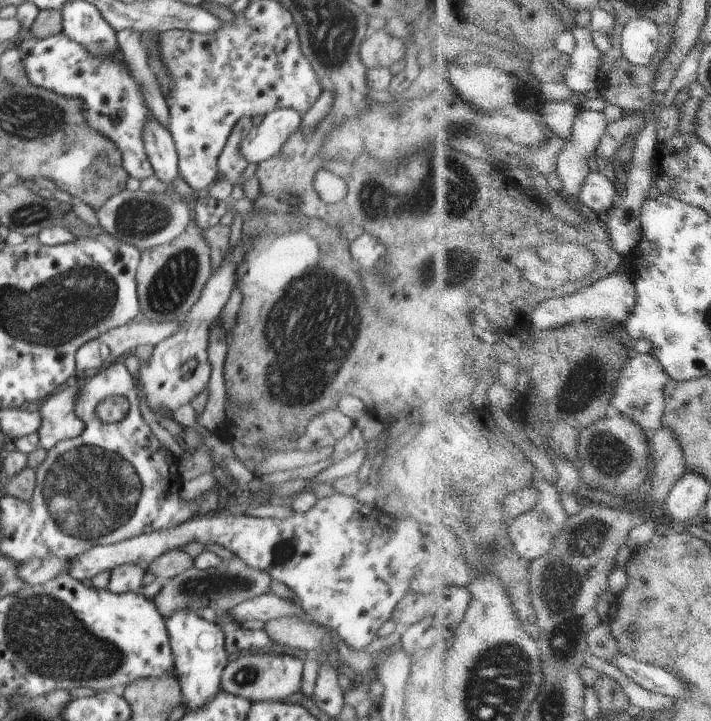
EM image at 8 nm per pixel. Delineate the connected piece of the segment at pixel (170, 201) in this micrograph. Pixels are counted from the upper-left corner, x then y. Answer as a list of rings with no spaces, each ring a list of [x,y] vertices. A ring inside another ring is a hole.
[[[172,187],[157,193],[126,188],[114,194],[97,210],[97,217],[107,234],[144,251],[167,244],[182,235],[193,220],[192,204],[192,199],[183,198]]]

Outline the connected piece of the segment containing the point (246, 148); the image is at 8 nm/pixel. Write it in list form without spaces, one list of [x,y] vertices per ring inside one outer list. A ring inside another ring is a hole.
[[[277,109],[266,114],[264,120],[241,141],[240,155],[248,163],[257,165],[269,160],[299,130],[302,120],[302,115],[293,109]]]

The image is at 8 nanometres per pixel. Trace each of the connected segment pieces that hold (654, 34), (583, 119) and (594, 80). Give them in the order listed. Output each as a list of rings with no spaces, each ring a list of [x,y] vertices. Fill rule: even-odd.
[[[635,17],[623,34],[623,50],[634,65],[648,65],[658,55],[662,26],[652,17]]]
[[[583,111],[578,116],[574,126],[573,136],[570,142],[566,144],[557,157],[557,175],[563,186],[559,190],[562,198],[576,198],[580,196],[583,187],[586,185],[588,176],[592,173],[589,166],[589,160],[595,156],[599,145],[608,131],[609,122],[605,111]]]
[[[592,26],[575,28],[573,36],[578,45],[571,64],[563,73],[564,83],[577,95],[592,89],[601,90],[600,73],[604,55],[595,44]]]

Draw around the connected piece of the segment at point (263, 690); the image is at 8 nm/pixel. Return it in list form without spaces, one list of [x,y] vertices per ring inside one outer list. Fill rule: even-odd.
[[[248,653],[234,657],[221,675],[223,692],[243,697],[250,703],[282,702],[301,689],[303,662],[295,657],[278,654]]]

